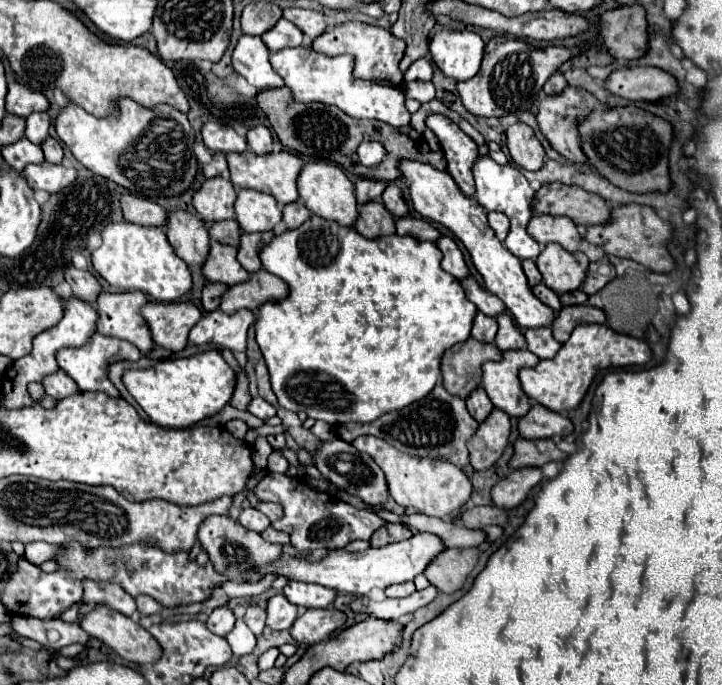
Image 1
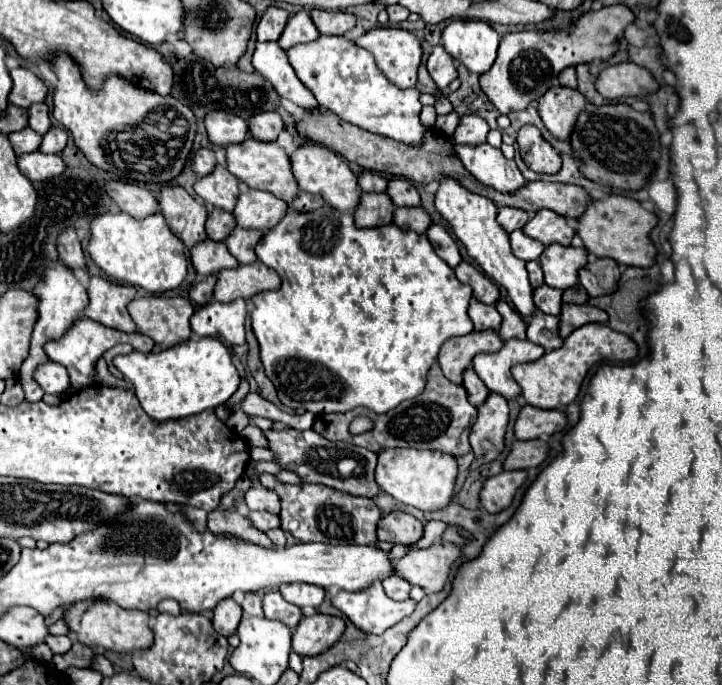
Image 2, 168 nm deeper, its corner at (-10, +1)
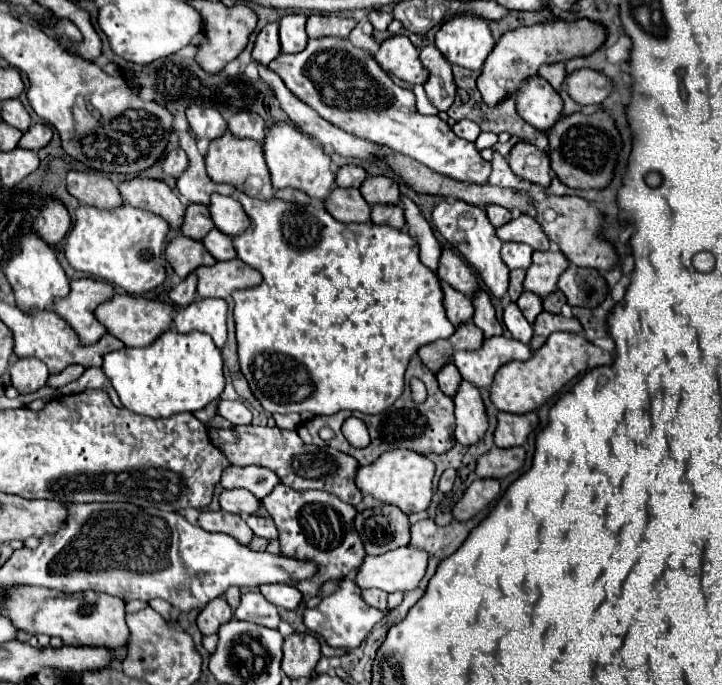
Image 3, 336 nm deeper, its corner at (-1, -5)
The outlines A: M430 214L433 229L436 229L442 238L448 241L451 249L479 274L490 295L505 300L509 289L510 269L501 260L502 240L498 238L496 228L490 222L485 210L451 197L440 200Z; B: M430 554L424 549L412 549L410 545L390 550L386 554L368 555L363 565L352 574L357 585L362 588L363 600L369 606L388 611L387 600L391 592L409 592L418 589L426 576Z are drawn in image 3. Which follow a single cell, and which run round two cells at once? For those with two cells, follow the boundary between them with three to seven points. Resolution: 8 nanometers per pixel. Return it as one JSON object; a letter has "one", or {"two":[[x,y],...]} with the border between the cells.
{"A":"one","B":{"two":[[362,589],[377,587],[384,589],[388,593]]}}

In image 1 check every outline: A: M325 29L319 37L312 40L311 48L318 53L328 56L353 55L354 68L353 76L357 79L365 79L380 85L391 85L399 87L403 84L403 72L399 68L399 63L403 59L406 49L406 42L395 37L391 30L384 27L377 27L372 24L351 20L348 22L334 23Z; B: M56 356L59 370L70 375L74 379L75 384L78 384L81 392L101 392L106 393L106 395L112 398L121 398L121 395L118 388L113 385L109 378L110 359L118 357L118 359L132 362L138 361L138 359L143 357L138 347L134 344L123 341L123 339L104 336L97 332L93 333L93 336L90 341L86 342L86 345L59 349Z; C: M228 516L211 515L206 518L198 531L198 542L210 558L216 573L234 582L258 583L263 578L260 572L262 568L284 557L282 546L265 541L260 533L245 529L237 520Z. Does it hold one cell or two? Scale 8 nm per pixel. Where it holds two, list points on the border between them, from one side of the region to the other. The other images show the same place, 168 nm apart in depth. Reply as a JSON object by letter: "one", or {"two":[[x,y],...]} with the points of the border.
{"A":"one","B":"one","C":"one"}

